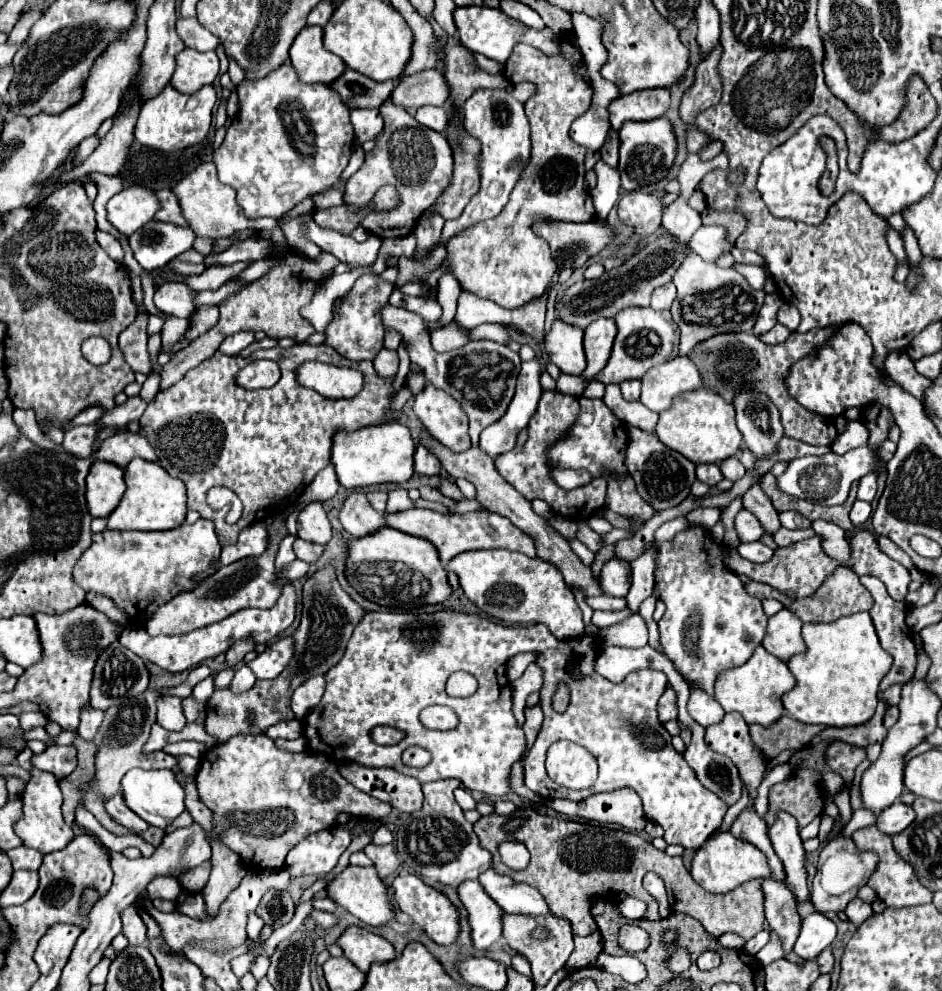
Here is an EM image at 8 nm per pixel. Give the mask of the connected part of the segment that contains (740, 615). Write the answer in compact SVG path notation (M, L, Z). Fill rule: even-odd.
M689 526L667 542L653 540L645 544L645 550L649 548L657 550L653 594L667 606L667 612L659 620L659 644L663 648L663 654L675 664L675 670L683 676L685 682L695 684L697 688L713 696L717 676L725 670L741 666L747 658L751 658L751 654L763 640L767 630L767 616L763 612L761 600L747 594L745 584L727 566L729 548L717 544L711 532L703 526Z

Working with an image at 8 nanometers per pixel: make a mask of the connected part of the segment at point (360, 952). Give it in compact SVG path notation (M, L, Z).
M349 926L337 944L343 948L345 956L363 972L369 972L371 964L375 962L385 964L395 958L395 948L385 938L359 926Z

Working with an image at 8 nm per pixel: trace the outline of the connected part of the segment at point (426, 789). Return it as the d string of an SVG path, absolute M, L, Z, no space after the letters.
M435 780L423 784L423 808L407 818L407 824L397 830L397 852L405 858L405 866L433 882L459 886L463 880L477 878L491 868L493 854L485 850L473 832L473 824L465 820L461 806L453 798L459 780Z

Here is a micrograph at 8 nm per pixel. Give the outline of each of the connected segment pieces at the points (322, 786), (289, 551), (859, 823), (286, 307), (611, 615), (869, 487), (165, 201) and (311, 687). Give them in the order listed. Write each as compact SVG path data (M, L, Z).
M237 734L231 736L227 742L209 748L205 752L205 758L201 760L197 774L199 774L199 796L213 812L215 834L221 836L221 840L235 854L241 856L241 860L247 864L249 870L283 868L287 852L291 848L295 848L309 834L333 828L341 812L355 818L375 818L375 820L385 820L391 812L391 804L381 802L349 784L339 774L337 764L325 754L315 754L309 750L293 754L289 750L277 748L277 744L265 734L257 736Z
M287 536L283 542L281 542L281 548L279 548L279 554L277 554L277 572L283 570L283 566L287 566L289 562L295 560L295 552L293 552L293 542L297 540L297 536Z
M857 810L857 812L853 812L853 818L851 818L851 822L847 824L847 828L845 828L845 836L851 836L855 830L859 830L859 828L863 828L863 826L869 826L871 822L875 822L877 820L877 816L873 814L873 812L867 812L867 810Z
M295 250L279 252L279 254L275 254L275 258L281 262L277 268L269 270L259 280L243 286L239 292L235 292L227 300L223 300L219 304L219 310L221 310L219 322L211 330L207 330L203 336L193 340L187 348L173 354L173 358L161 368L161 378L163 378L161 390L169 388L175 380L181 380L187 374L187 370L191 370L191 368L199 366L203 360L211 358L229 334L235 334L241 330L253 330L253 332L263 330L269 338L293 338L295 342L305 342L315 332L311 322L305 320L299 314L299 310L311 302L315 290L333 272L333 268L339 264L339 260L329 252L321 252L315 260L311 260L311 258L297 254Z
M627 608L625 610L621 610L621 612L603 612L603 610L597 610L595 614L593 614L593 624L597 626L597 628L605 628L605 626L609 626L609 624L617 624L619 620L623 620L623 618L627 618Z
M867 474L861 480L861 484L859 484L857 498L859 500L865 500L865 502L871 502L875 498L875 492L877 492L877 476L875 474Z
M169 188L159 190L157 196L161 200L161 210L155 214L155 220L159 220L159 222L173 222L173 224L179 224L179 226L187 226L177 196Z
M317 674L307 678L295 692L291 700L291 708L295 712L297 720L303 720L321 700L325 692L325 674Z

